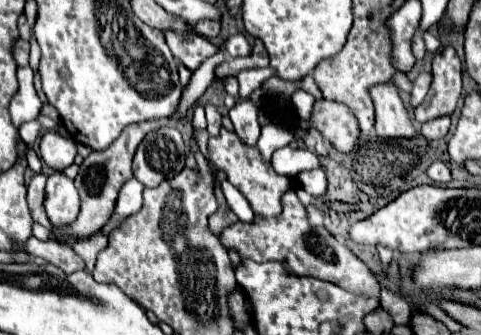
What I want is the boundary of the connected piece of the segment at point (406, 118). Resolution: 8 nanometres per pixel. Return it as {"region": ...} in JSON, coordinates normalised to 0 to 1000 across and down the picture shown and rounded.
{"region":[[[784,251],[771,263],[771,293],[780,304],[780,388],[788,412],[854,418],[871,406],[871,388],[821,257]]]}

